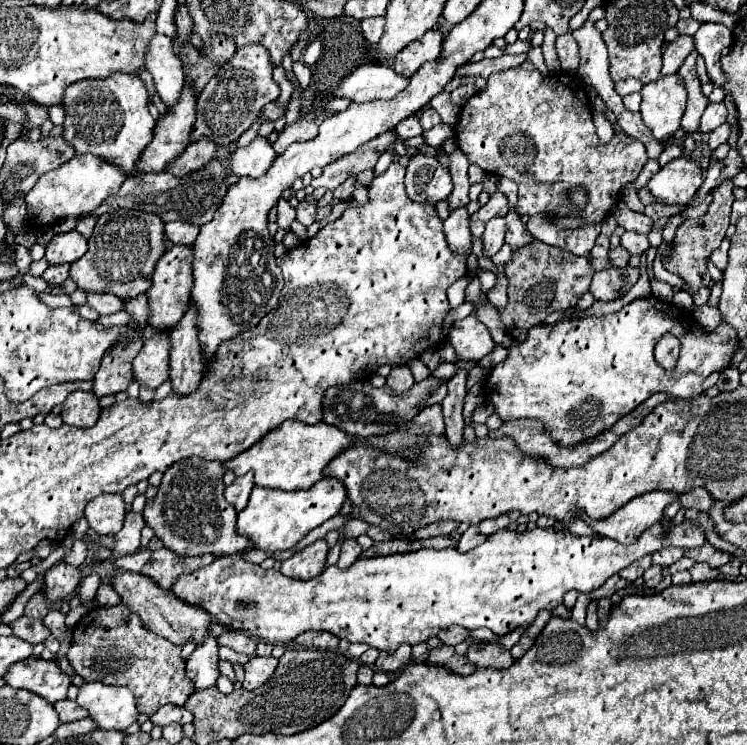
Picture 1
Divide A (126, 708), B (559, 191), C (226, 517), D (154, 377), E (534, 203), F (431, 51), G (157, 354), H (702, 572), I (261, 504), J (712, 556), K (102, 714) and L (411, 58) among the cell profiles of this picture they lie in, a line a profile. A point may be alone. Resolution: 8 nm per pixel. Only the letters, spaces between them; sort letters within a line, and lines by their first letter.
A K
B E
C
D G
F L
H
I
J

